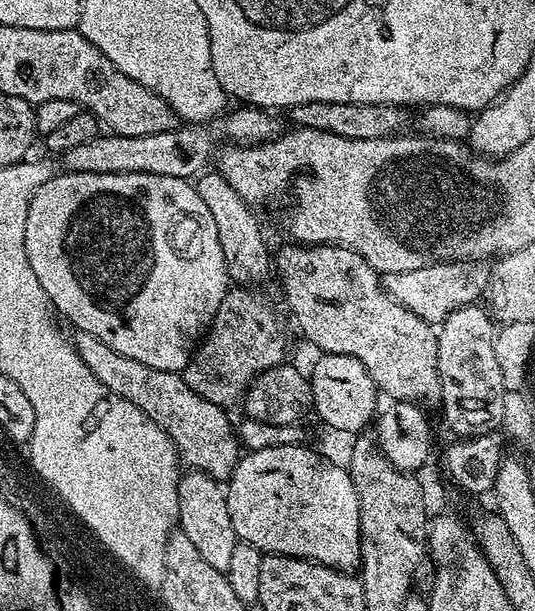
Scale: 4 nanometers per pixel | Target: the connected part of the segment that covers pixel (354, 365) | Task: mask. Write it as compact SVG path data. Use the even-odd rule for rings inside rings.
M323 354L318 358L320 360L309 368L314 415L319 415L327 428L362 433L366 429L363 427L370 425L377 416L377 389L373 378L369 378L369 370L365 370L357 358L349 358L349 354Z

